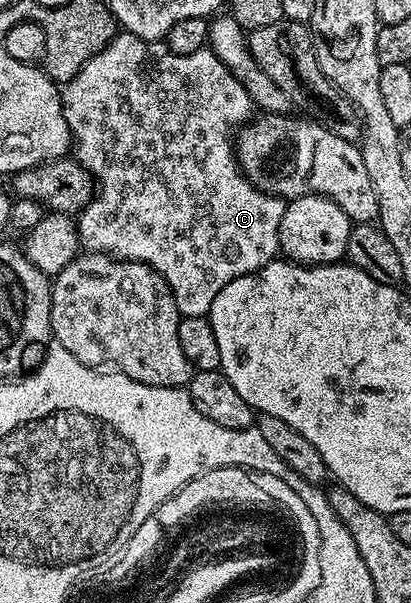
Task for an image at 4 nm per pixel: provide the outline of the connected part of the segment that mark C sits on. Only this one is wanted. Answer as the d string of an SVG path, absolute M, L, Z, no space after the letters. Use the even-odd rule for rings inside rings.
M122 31L115 35L98 54L88 59L88 63L80 67L80 71L71 81L65 82L61 95L62 114L70 128L73 152L77 161L90 172L96 186L94 198L76 217L78 239L83 250L105 253L106 256L116 257L120 261L139 261L152 266L168 283L182 317L207 316L216 295L220 295L220 291L224 291L224 287L228 287L232 279L240 279L244 275L254 273L279 256L278 232L280 219L284 219L286 201L281 197L274 197L271 193L260 191L238 168L236 145L232 138L239 127L251 120L252 102L248 91L237 81L236 75L228 71L224 63L220 63L218 56L209 47L192 55L176 55L166 46L165 40L145 41Z

